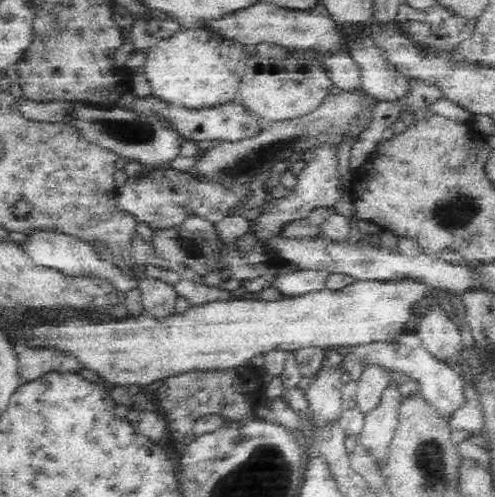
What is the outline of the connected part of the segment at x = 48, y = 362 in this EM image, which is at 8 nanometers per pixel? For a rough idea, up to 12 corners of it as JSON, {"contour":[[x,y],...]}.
{"contour":[[47,348],[17,354],[19,382],[49,371],[81,365],[71,355]]}

